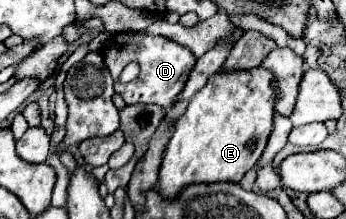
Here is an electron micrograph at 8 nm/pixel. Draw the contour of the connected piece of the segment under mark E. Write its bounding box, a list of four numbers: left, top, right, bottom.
[158,67,276,197]

